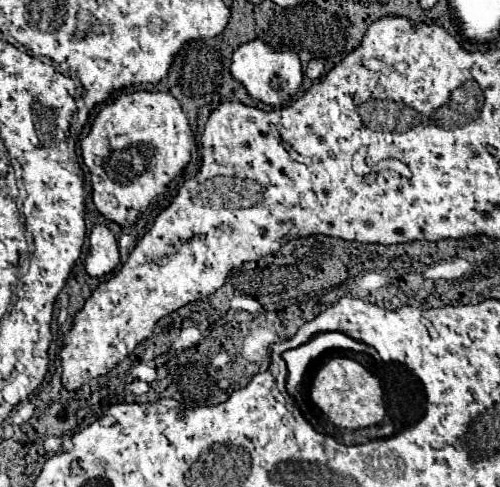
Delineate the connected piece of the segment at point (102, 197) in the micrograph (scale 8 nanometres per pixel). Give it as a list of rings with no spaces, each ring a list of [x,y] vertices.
[[[137,90],[115,98],[95,116],[91,132],[81,140],[97,210],[107,220],[127,226],[127,212],[131,208],[145,210],[187,166],[191,140],[189,122],[169,92]]]

